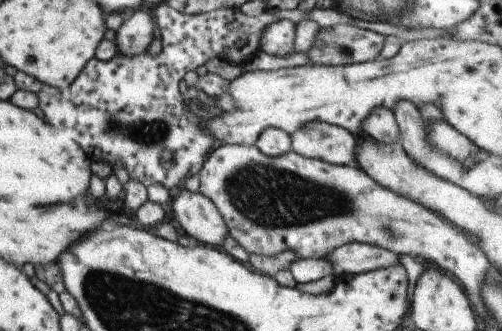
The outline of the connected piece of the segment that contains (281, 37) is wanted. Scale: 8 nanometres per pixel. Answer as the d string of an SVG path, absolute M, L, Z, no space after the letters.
M286 18L276 19L267 24L259 34L258 50L271 54L272 56L281 56L292 58L292 42L294 23Z

